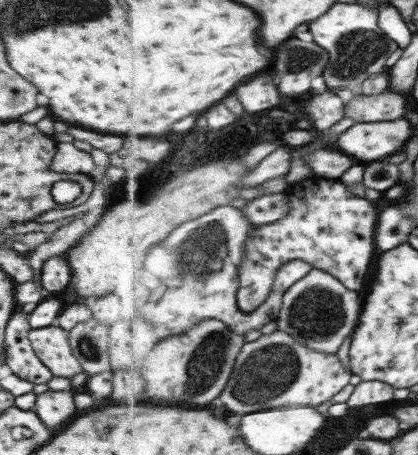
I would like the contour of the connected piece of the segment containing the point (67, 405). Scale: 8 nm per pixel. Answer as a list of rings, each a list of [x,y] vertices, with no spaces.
[[[47,391],[36,395],[35,414],[52,431],[63,428],[77,412],[71,391]]]

